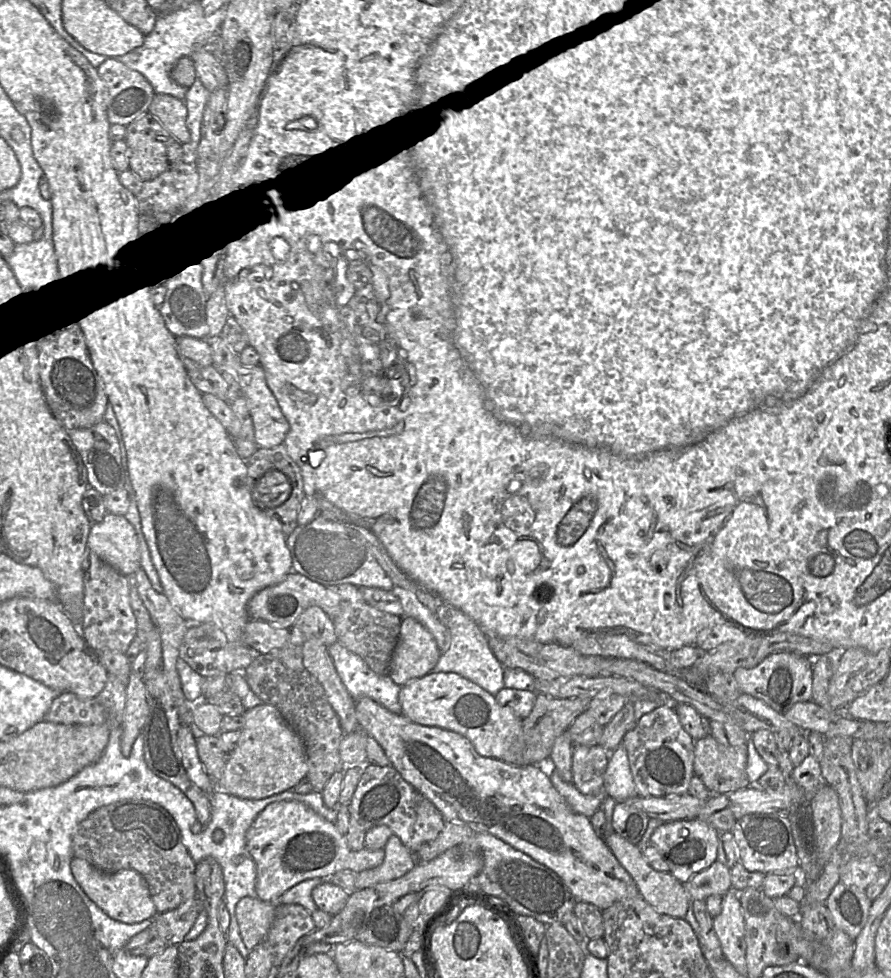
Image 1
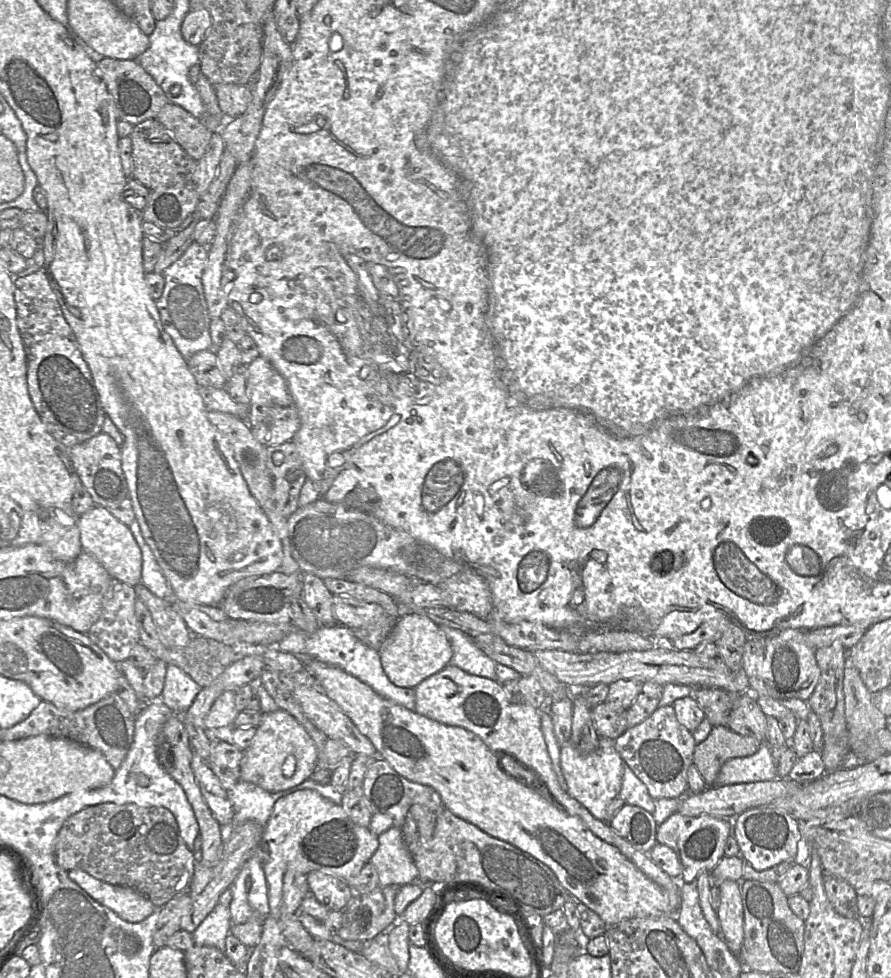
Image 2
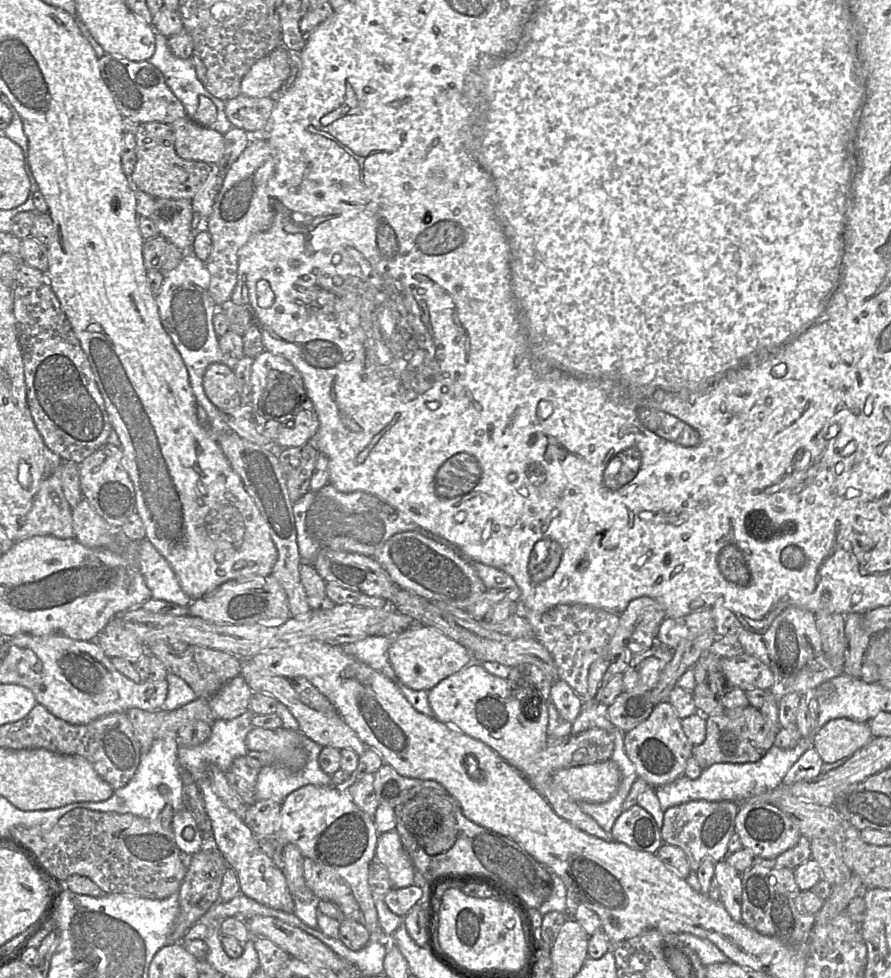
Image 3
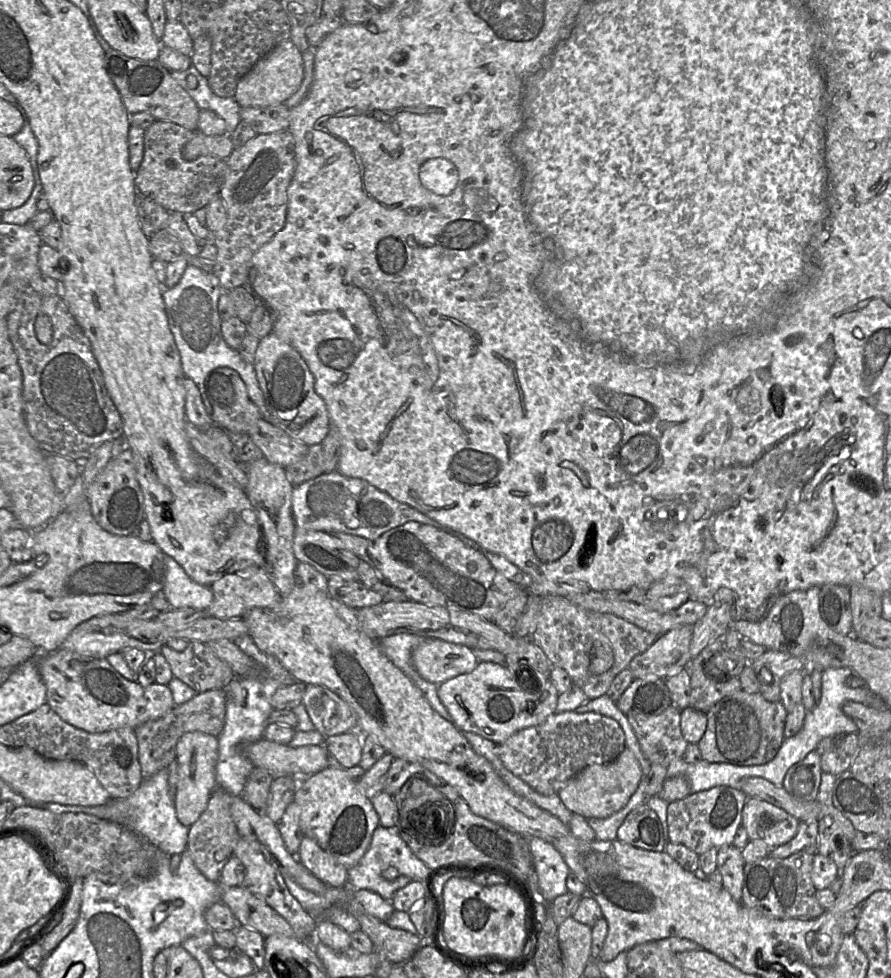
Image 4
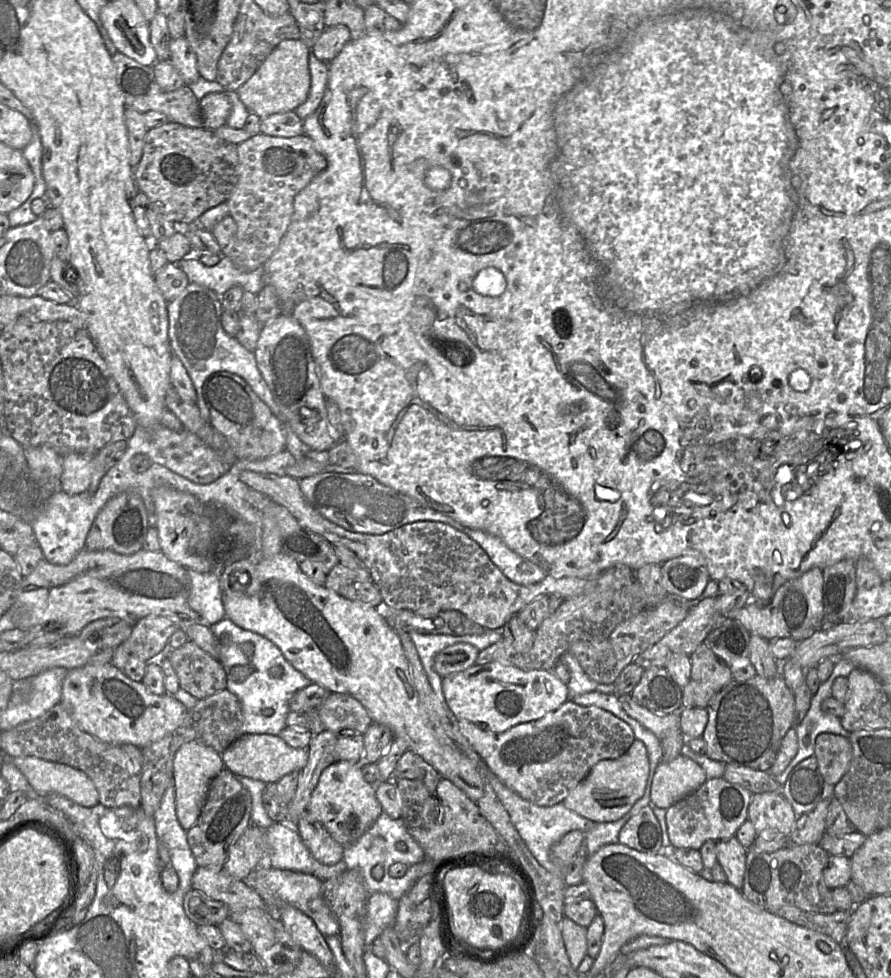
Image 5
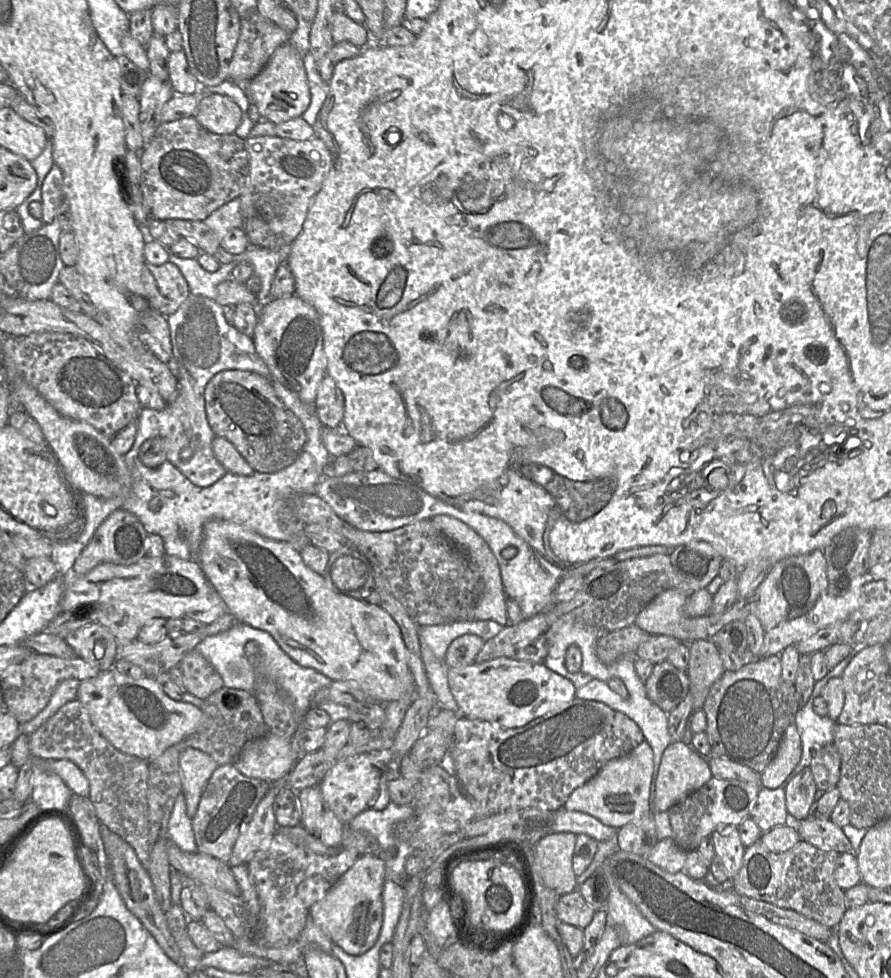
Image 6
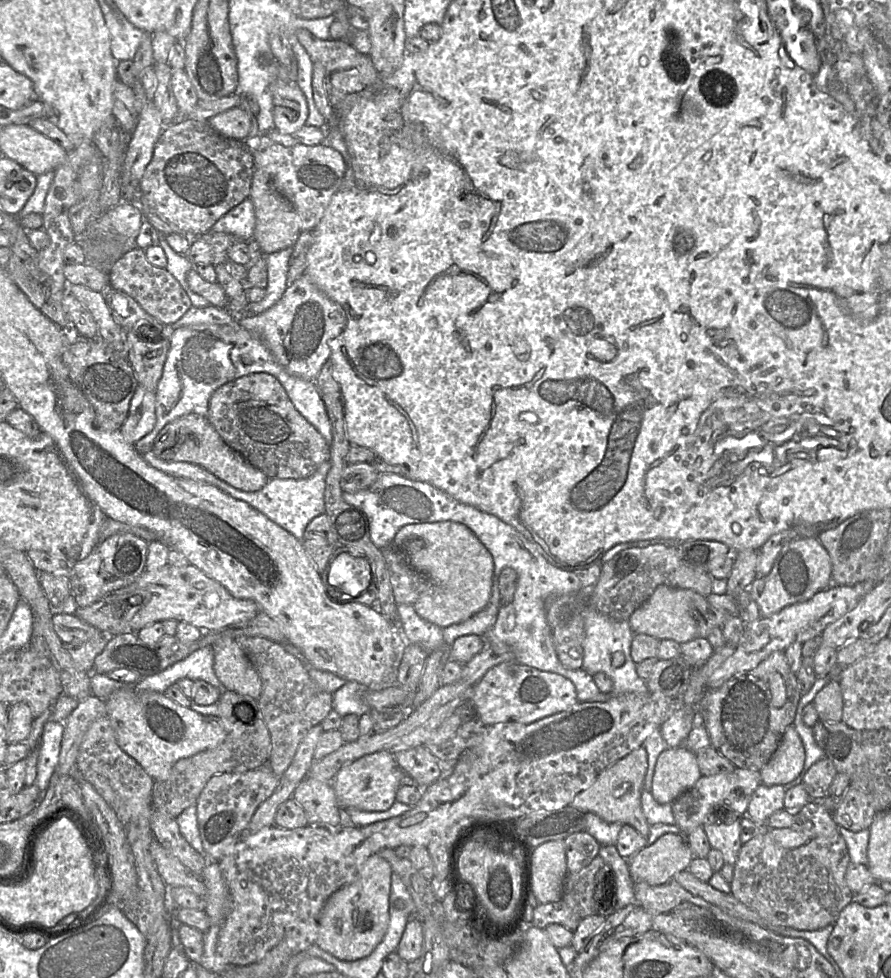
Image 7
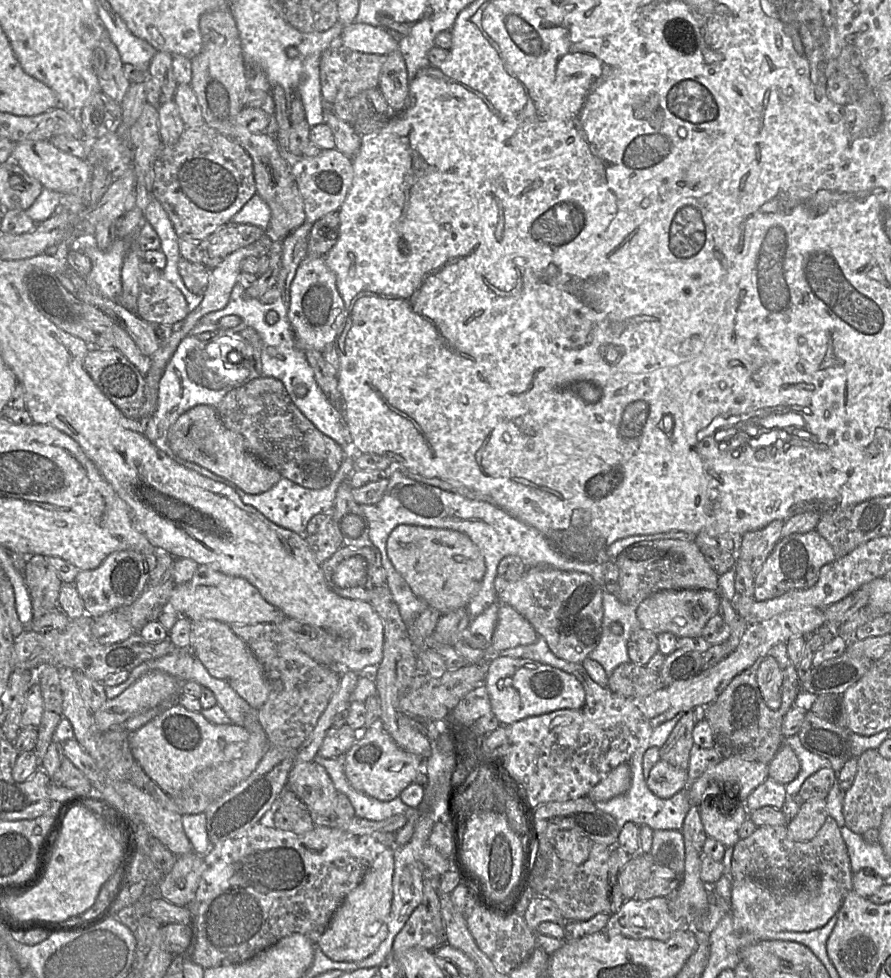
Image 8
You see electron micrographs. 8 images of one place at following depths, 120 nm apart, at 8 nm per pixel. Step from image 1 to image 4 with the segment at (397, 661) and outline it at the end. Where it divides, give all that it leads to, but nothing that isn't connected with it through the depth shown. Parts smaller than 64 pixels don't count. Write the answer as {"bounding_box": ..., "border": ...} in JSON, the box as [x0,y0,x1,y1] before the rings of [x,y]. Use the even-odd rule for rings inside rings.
{"bounding_box":[412,638,479,685],"border":[[[437,638],[426,639],[417,646],[412,661],[418,674],[436,685],[472,671],[479,662],[467,646]]]}

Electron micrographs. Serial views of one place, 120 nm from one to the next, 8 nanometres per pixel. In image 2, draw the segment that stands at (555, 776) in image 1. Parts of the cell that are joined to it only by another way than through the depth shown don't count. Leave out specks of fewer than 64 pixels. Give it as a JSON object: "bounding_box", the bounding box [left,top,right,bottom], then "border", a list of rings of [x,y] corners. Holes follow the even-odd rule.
{"bounding_box":[560,737,625,819],"border":[[[599,737],[597,748],[586,755],[580,754],[569,741],[561,748],[560,765],[567,784],[567,793],[584,806],[596,819],[605,819],[606,808],[618,797],[622,785],[625,763],[615,749],[615,739]]]}

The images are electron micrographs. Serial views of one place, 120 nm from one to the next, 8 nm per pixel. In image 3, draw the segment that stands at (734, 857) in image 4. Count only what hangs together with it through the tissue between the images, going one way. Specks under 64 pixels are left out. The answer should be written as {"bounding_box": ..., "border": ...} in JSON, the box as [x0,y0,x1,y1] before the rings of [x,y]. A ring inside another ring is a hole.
{"bounding_box":[714,859,742,922],"border":[[[723,859],[716,862],[714,877],[719,884],[721,903],[734,921],[742,922],[742,874]]]}

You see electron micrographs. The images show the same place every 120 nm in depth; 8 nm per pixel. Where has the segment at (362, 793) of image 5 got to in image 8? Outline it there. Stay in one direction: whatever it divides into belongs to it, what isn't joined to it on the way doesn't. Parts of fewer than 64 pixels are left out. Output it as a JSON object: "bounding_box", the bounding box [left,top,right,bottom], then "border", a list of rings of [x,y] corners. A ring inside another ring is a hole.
{"bounding_box":[342,719,424,801],"border":[[[380,719],[360,733],[358,740],[342,759],[345,775],[352,788],[380,801],[391,801],[398,797],[406,787],[414,783],[418,773],[424,769],[424,759],[400,748],[384,730]]]}

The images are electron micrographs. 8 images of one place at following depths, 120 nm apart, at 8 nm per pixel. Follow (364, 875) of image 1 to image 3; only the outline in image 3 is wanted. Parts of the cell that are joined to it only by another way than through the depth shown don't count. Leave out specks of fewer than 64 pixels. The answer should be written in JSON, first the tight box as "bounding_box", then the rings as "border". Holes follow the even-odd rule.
{"bounding_box":[374,829,416,888],"border":[[[395,829],[378,835],[374,860],[386,867],[393,888],[414,885],[416,869]]]}

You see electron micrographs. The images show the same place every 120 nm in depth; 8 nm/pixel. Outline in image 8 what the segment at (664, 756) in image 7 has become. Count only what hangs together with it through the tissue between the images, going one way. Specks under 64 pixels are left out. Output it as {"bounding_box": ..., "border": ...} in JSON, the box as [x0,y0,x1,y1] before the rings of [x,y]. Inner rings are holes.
{"bounding_box":[647,759,690,799],"border":[[[660,759],[650,771],[647,786],[659,798],[668,799],[687,788],[690,779],[687,770],[677,768]]]}

